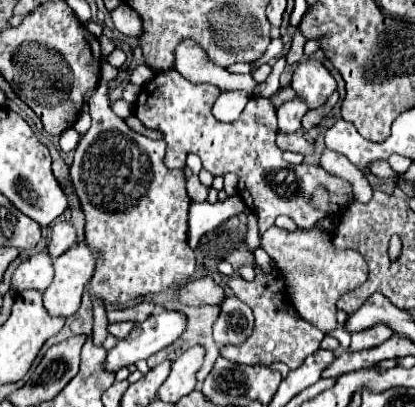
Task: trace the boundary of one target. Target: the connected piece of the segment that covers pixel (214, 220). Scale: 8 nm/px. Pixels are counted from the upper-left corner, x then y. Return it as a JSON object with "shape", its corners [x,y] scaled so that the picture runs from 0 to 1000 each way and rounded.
{"shape":[[[554,479],[540,494],[525,499],[463,499],[458,504],[458,607],[472,612],[482,602],[482,587],[496,582],[501,572],[520,568],[545,538],[569,533],[593,518],[593,504],[583,504],[583,489],[573,479]]]}

